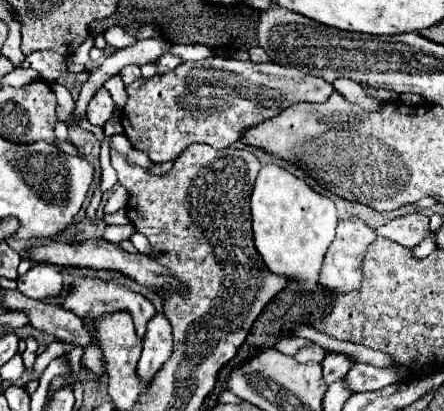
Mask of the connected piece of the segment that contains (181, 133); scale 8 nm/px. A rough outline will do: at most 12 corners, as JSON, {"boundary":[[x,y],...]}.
{"boundary":[[229,58],[127,88],[121,124],[153,164],[223,150],[333,86]]}

